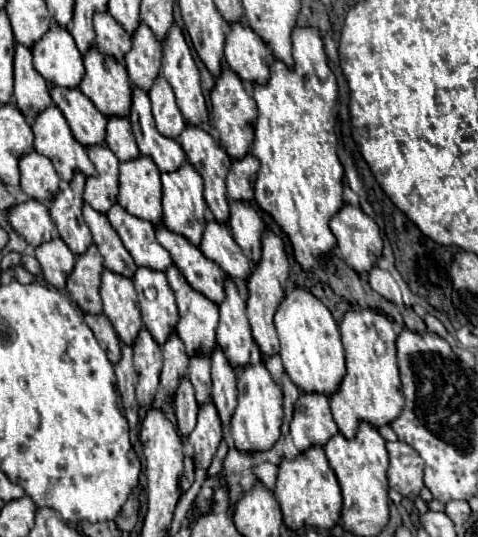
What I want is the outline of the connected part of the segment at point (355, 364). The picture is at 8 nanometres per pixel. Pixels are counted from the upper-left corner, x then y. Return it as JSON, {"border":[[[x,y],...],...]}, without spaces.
{"border":[[[354,308],[346,312],[340,324],[340,334],[346,350],[346,376],[338,392],[330,396],[330,408],[338,430],[344,438],[352,440],[360,422],[368,422],[374,428],[392,424],[404,408],[404,394],[396,364],[396,332],[384,314]]]}

